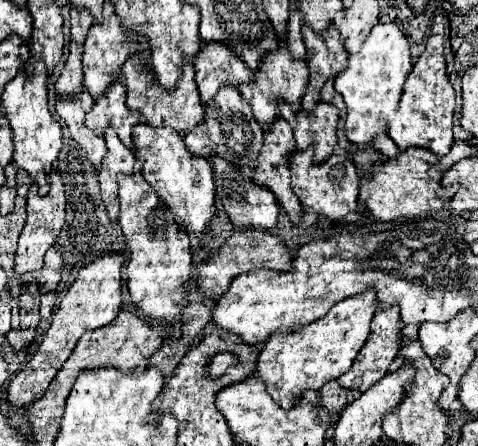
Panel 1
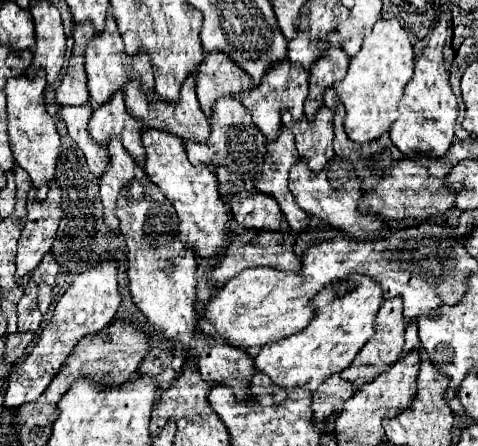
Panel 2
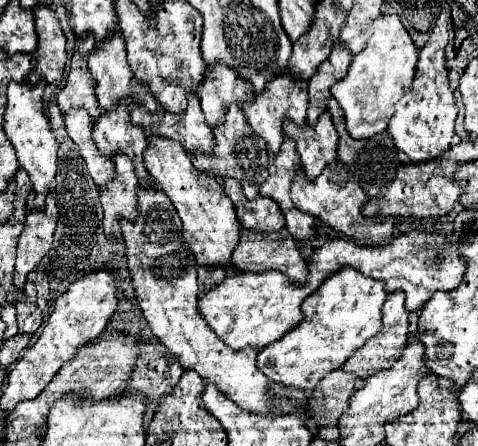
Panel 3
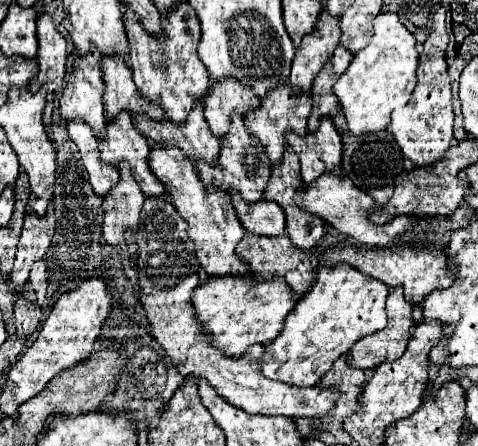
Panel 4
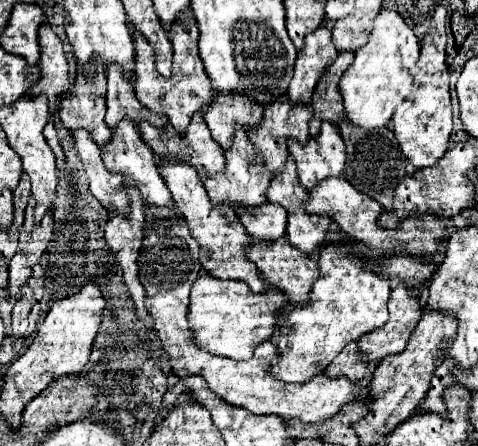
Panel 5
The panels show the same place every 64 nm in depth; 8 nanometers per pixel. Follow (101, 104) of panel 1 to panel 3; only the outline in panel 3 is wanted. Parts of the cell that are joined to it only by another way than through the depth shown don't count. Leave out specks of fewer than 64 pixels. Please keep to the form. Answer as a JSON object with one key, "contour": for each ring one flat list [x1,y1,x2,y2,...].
{"contour":[[122,100,114,112,102,112,100,120,94,124,92,138,98,146,98,150,112,158,116,152,126,154,130,160,138,160,134,166,134,172,142,186,152,186,152,178,148,176,148,170,140,160,144,160,144,150,148,148,146,134,140,126,132,126,130,112,126,108,126,102]]}

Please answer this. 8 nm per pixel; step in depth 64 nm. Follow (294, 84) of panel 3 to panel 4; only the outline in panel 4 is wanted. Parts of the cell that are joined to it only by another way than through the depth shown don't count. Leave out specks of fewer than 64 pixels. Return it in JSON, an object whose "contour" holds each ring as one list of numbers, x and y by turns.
{"contour":[[286,84,282,88,276,88,276,90,270,90,268,96,262,100,260,108,254,110,254,112,248,112,246,114,246,128,248,132,260,140,260,144,264,146,264,152,270,160,270,164,280,164,282,160,282,154,286,150,286,130,292,130,300,136,306,134,306,124,308,124,308,116,310,116,310,110,312,110,312,100,308,94,298,94,298,92,292,92,292,88]]}

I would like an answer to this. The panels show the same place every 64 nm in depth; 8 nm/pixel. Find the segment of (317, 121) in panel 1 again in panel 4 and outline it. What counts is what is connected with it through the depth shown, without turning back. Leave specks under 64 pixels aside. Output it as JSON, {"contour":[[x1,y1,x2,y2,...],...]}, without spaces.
{"contour":[[330,118,320,120,320,128,306,136,296,136,294,132,286,132,288,146,294,148,294,152,300,158,300,174,302,182,310,184,324,172,332,172,340,168,342,164,342,140,336,132]]}

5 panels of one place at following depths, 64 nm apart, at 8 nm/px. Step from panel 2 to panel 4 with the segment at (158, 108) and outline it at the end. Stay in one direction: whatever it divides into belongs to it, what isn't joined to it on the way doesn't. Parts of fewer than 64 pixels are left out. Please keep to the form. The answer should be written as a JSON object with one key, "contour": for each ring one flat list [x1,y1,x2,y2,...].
{"contour":[[196,102,192,112,188,114,186,126,172,124,170,120,156,122,148,116,136,116,134,126,144,134,152,144,158,146,178,146,184,150,184,154,198,162,204,160,208,164,216,164,220,156,220,140,212,136,204,114,202,114,202,104]]}

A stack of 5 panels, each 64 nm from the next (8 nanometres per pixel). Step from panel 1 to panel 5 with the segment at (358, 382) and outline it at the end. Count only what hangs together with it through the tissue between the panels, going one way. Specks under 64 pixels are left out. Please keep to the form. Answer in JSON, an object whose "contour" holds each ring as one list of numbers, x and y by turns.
{"contour":[[398,284,392,290,388,312,390,318,382,328,364,334,358,340,360,352,364,352,372,362,382,360,388,354,400,354,406,348,406,342,422,316,418,298,410,294,406,284]]}

